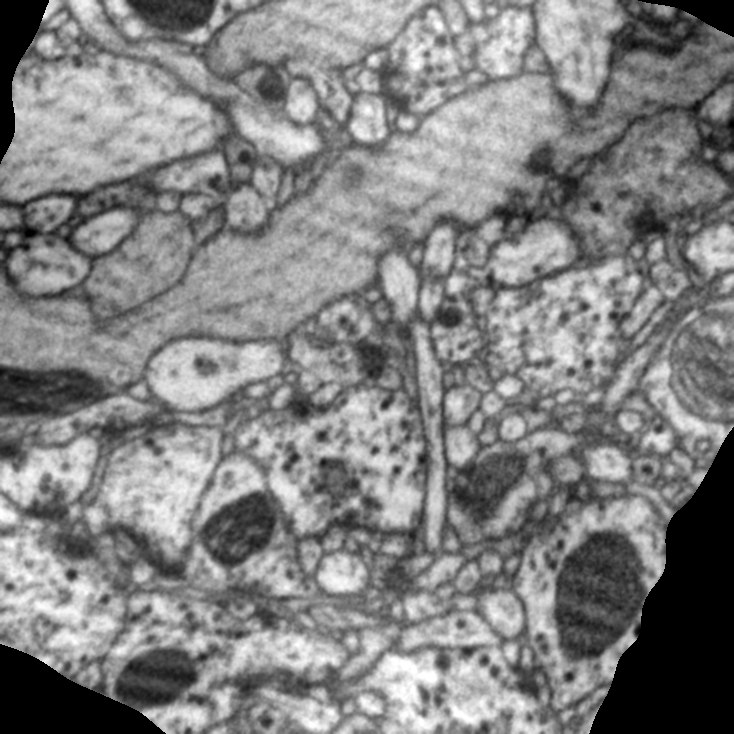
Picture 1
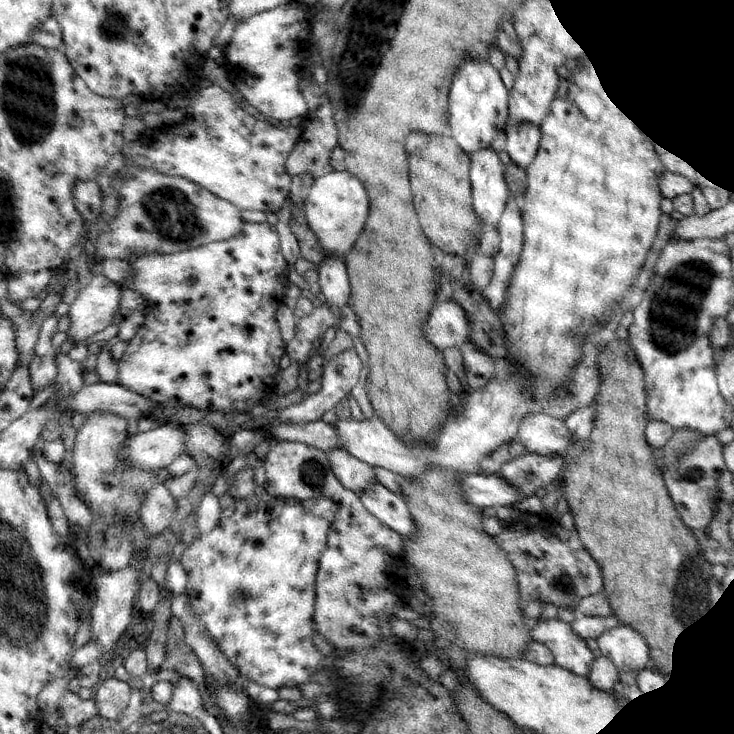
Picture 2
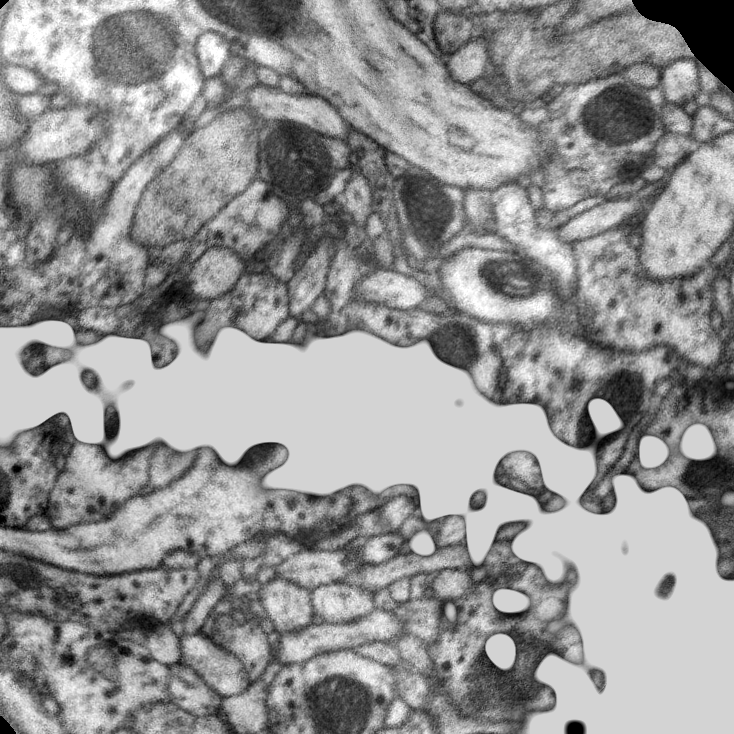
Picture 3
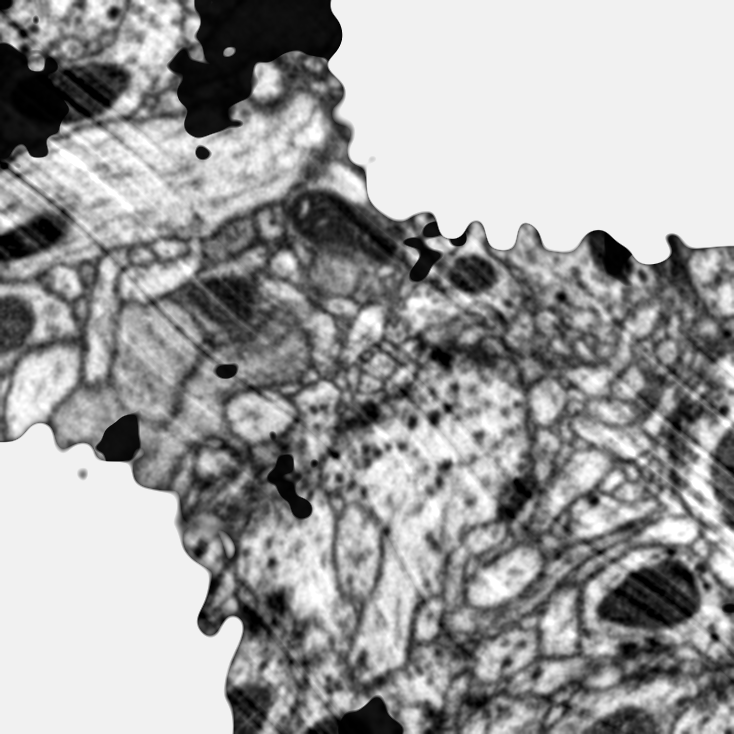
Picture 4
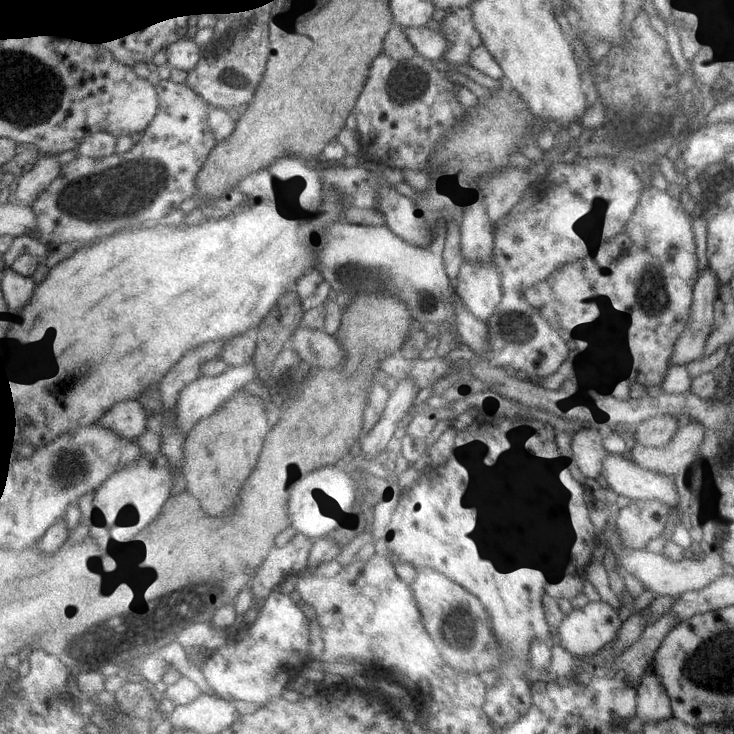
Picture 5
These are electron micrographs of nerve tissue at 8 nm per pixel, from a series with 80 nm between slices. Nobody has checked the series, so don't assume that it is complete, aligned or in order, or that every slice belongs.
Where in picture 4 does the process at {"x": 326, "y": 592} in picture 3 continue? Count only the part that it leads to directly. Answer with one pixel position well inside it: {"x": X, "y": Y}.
{"x": 596, "y": 515}

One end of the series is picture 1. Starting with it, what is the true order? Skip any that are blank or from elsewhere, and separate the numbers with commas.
1, 2, 5, 4, 3

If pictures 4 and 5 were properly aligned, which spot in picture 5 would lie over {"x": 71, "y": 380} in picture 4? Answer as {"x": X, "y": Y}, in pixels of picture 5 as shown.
{"x": 152, "y": 505}

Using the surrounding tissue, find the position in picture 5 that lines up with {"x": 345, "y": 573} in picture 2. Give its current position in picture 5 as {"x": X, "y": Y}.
{"x": 565, "y": 239}

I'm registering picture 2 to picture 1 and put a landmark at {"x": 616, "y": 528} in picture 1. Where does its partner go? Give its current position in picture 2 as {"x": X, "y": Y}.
{"x": 40, "y": 618}

